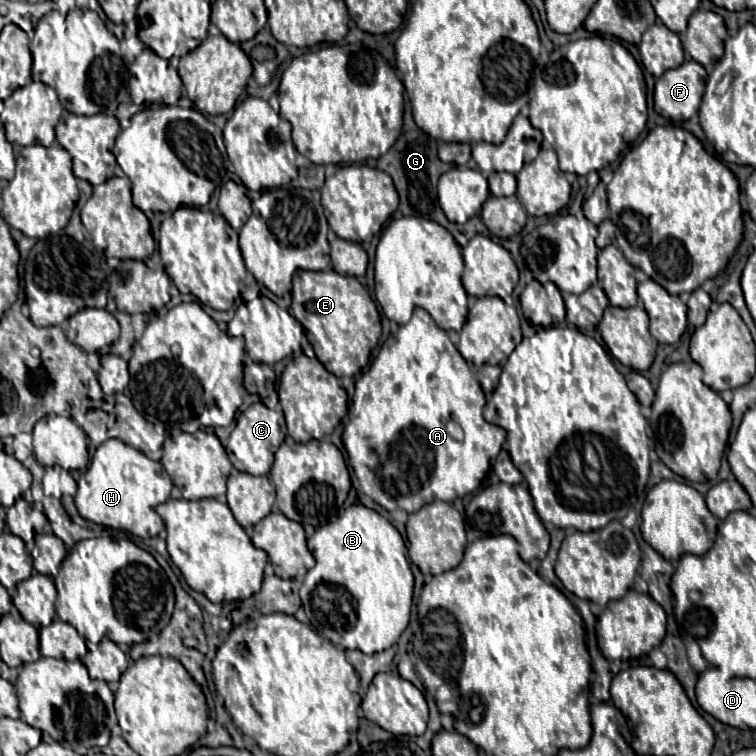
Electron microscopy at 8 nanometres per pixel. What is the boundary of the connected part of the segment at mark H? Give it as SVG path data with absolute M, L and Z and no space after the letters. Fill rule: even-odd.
M108 439L96 449L88 471L80 477L74 501L78 513L86 521L148 539L156 537L164 529L164 521L156 513L156 505L170 497L173 486L158 461L148 459L142 451L126 445L120 439Z

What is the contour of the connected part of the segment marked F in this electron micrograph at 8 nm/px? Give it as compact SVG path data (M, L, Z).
M696 61L666 71L654 89L654 111L670 121L688 121L700 107L706 71Z

